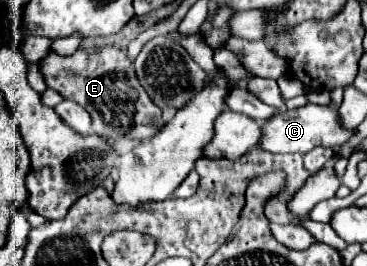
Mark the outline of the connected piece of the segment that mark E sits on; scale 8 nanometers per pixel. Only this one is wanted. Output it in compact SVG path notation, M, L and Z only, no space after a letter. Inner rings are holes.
M115 45L105 47L79 47L73 55L59 55L49 51L41 59L39 69L43 73L45 85L55 89L63 99L71 99L91 115L93 133L101 139L117 139L129 135L129 139L149 139L161 125L161 109L153 105L145 89L137 81L131 59Z

